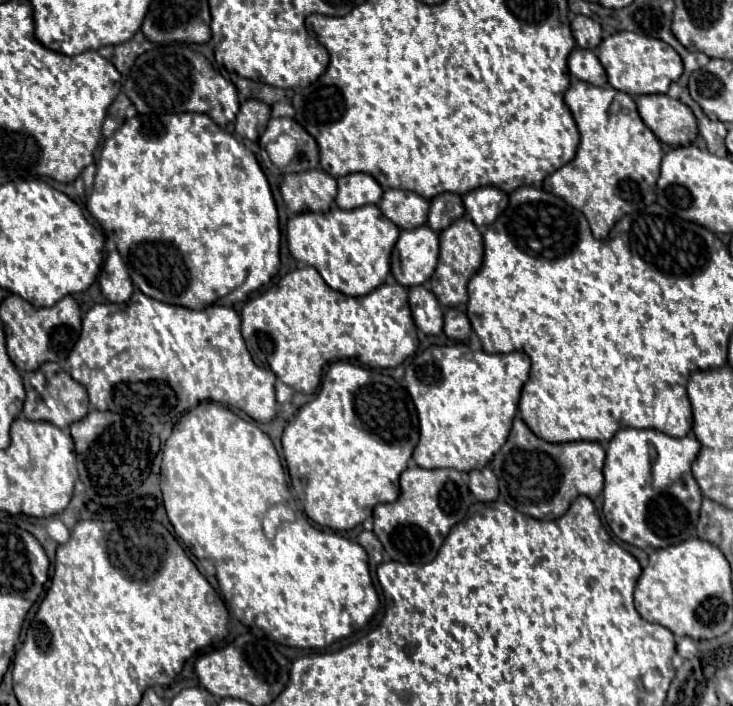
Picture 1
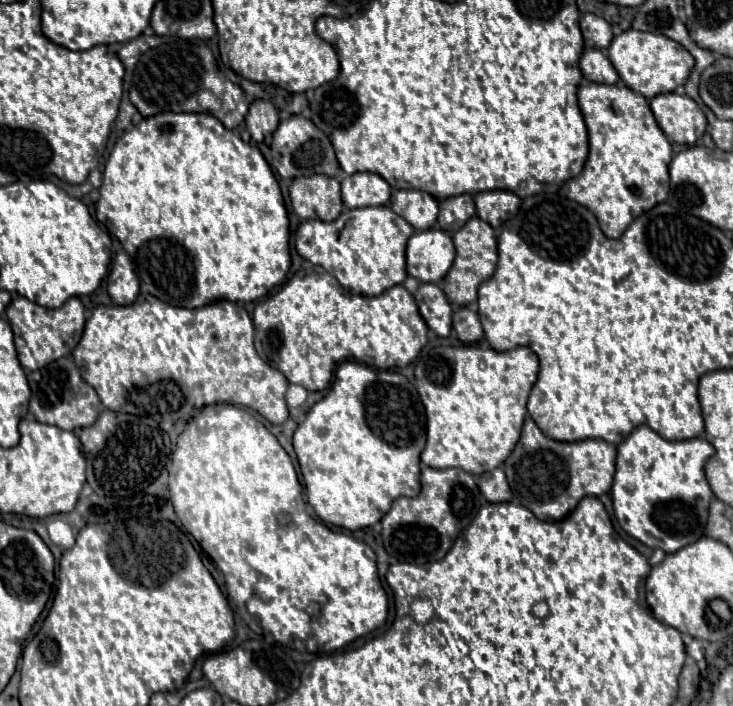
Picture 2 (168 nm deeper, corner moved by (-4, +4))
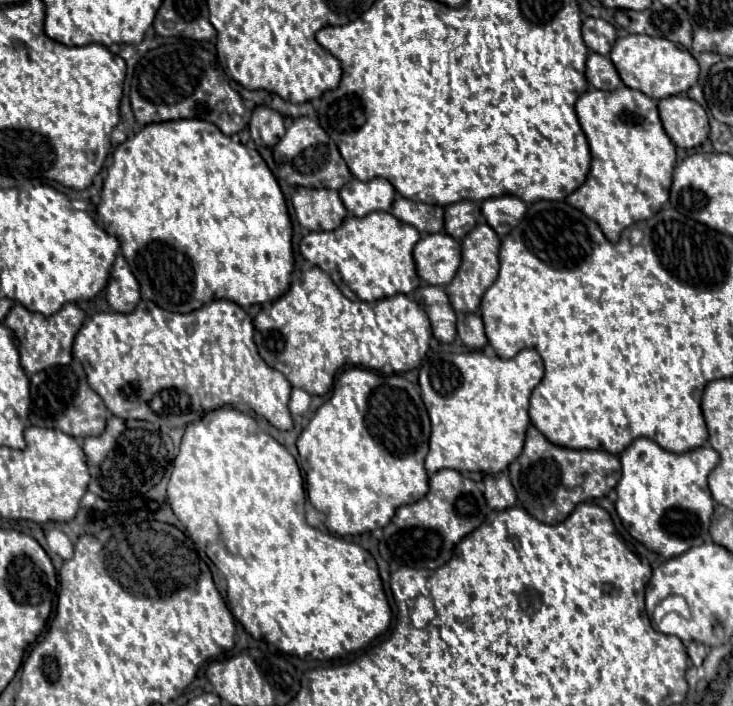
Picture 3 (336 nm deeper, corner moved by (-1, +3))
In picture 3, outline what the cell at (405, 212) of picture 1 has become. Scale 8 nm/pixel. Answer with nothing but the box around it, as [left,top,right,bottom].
[391,196,443,234]

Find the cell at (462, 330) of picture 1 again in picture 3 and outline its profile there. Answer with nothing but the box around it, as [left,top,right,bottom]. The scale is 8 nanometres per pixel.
[457,312,487,350]

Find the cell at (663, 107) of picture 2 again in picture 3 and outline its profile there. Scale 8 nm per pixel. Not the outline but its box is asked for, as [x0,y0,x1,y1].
[657,96,709,148]

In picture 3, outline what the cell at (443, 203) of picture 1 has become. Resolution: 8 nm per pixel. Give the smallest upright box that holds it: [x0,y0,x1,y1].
[445,200,481,240]

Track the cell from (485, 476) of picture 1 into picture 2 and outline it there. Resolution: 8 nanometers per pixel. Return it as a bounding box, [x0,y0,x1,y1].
[478,469,512,503]

